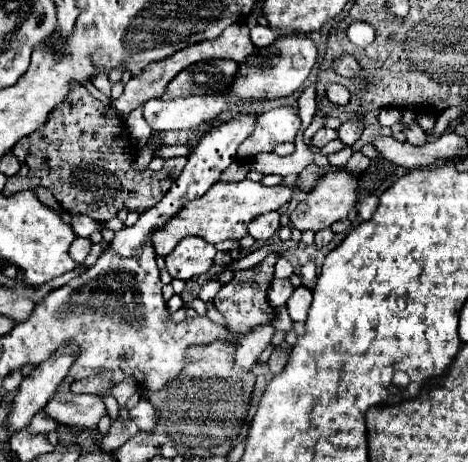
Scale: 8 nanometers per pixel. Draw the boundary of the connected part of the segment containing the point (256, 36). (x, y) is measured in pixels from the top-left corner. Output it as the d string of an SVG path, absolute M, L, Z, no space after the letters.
M255 25L251 29L251 41L257 45L257 47L269 47L279 35L271 29L271 27L261 27L261 25Z

